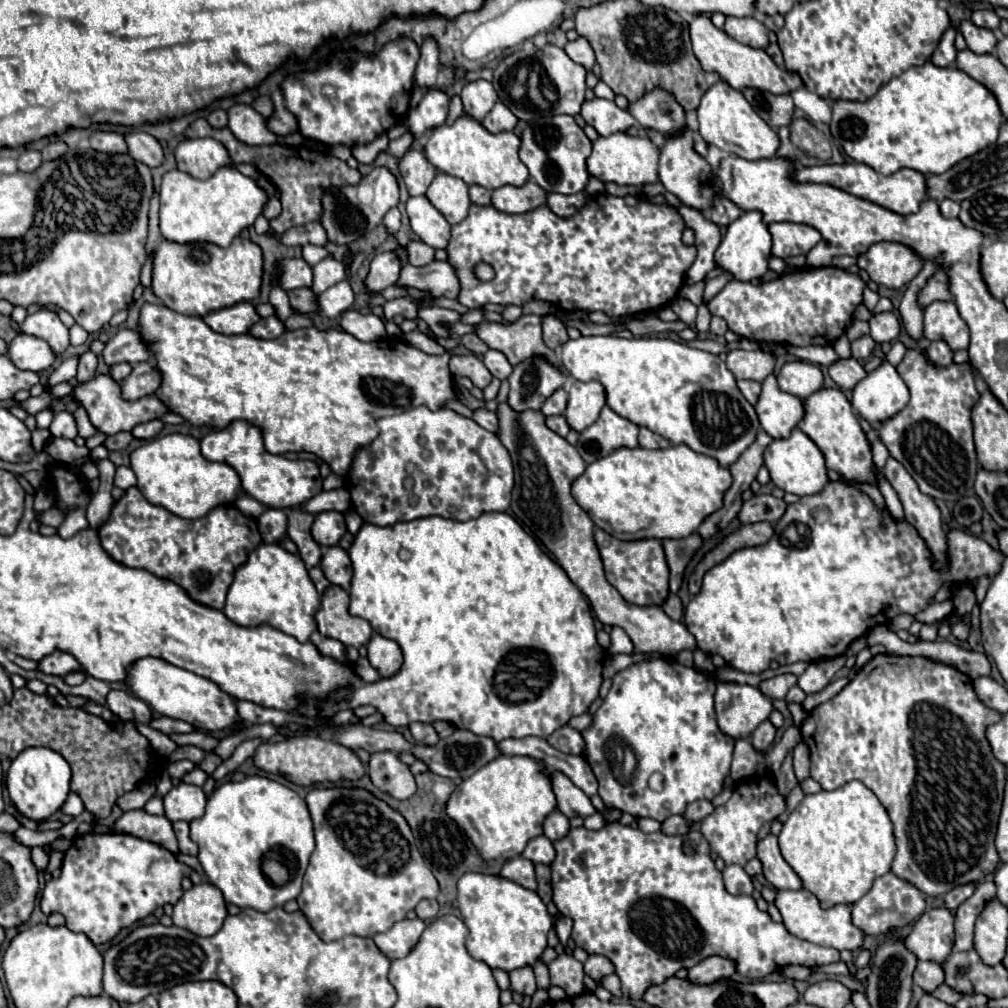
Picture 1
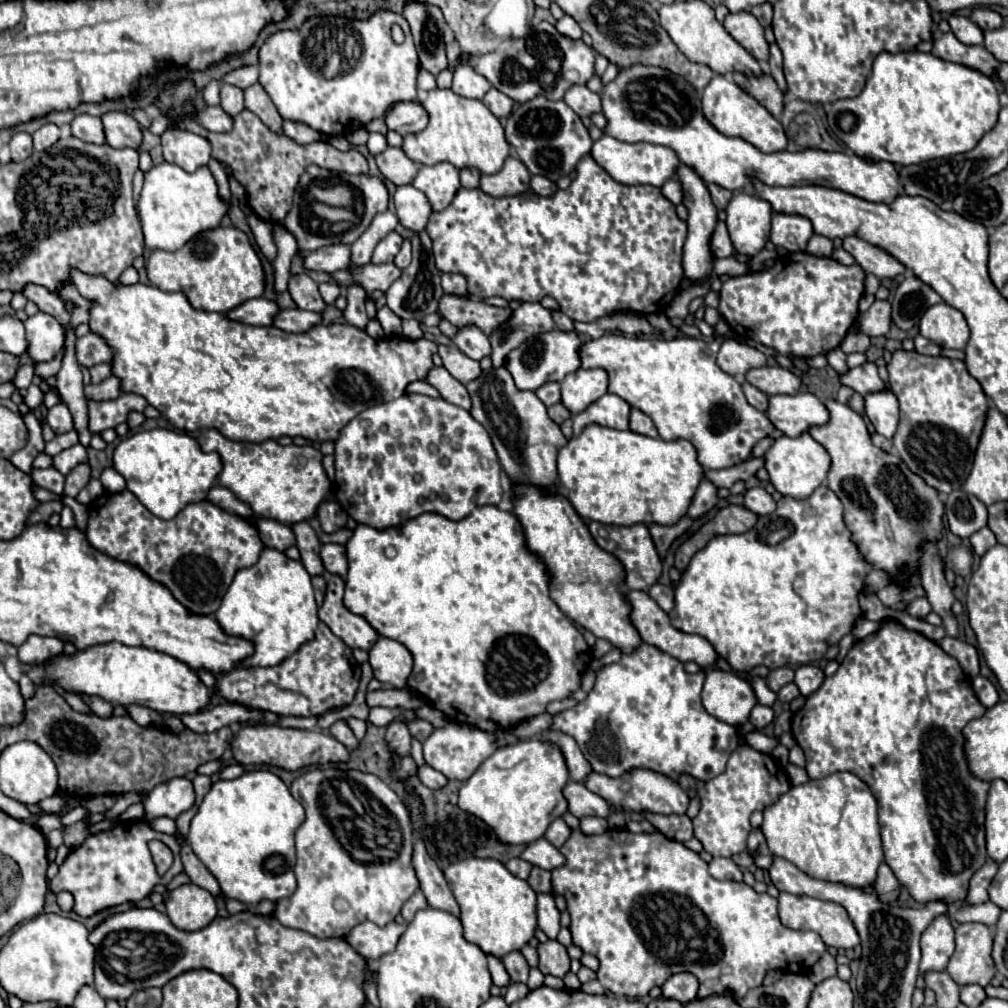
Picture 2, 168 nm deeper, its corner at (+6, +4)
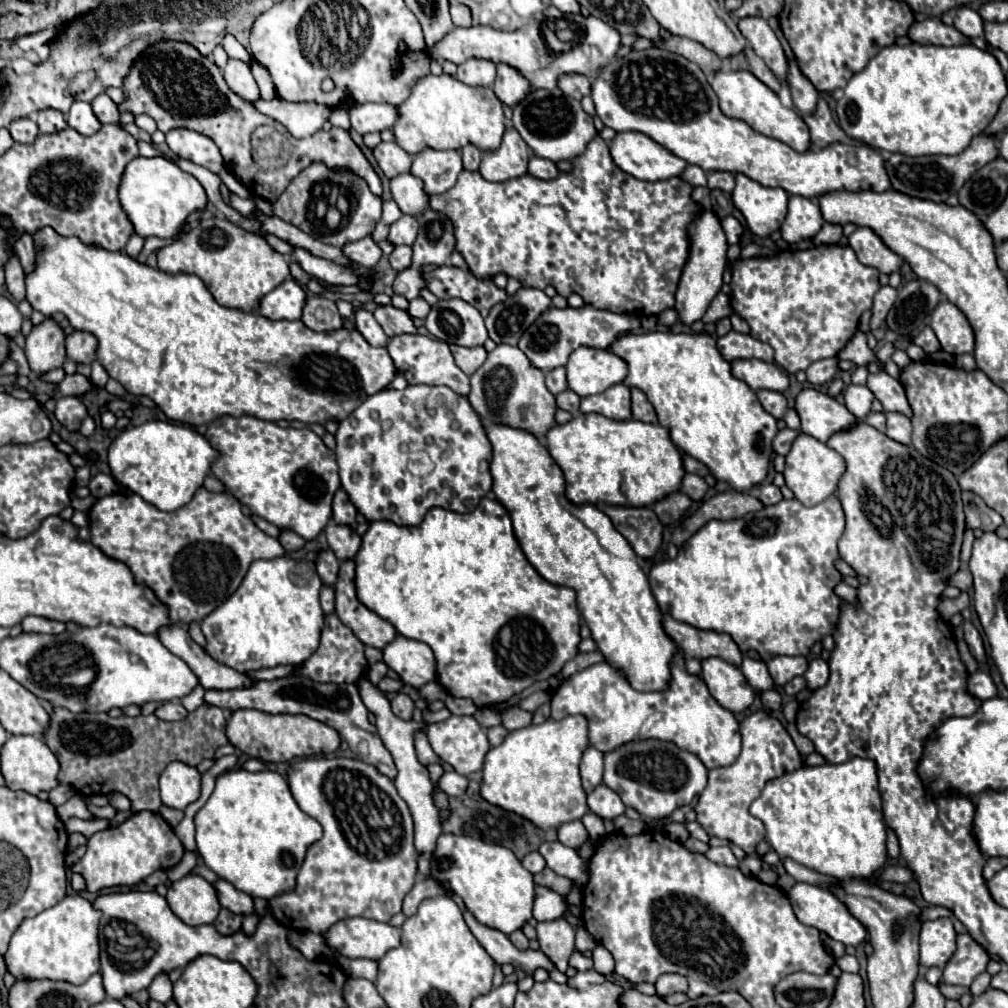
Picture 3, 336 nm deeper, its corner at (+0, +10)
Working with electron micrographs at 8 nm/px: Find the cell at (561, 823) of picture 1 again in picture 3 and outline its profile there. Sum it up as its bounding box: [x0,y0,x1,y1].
[557,820,589,848]

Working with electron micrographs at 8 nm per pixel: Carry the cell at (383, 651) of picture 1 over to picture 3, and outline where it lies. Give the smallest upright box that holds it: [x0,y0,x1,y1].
[383,636,435,688]

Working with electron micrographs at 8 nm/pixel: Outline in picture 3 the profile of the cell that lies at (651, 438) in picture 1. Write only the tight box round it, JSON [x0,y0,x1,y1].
[631,388,657,424]

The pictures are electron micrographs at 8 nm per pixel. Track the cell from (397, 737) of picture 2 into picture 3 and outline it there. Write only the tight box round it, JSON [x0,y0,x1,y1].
[391,692,415,720]

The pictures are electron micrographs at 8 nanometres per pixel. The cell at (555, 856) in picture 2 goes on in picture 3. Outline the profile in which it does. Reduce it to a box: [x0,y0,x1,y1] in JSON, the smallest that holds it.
[539,842,587,886]

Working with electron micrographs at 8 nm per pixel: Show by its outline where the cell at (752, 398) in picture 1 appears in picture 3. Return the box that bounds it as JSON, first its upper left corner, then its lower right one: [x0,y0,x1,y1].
[757,390,787,418]

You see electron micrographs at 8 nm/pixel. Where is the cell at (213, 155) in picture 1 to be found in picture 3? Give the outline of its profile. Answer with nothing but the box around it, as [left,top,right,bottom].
[167,128,225,174]

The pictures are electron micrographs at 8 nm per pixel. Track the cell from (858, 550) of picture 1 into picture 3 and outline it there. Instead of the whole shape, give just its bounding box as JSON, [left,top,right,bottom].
[651,496,845,662]

